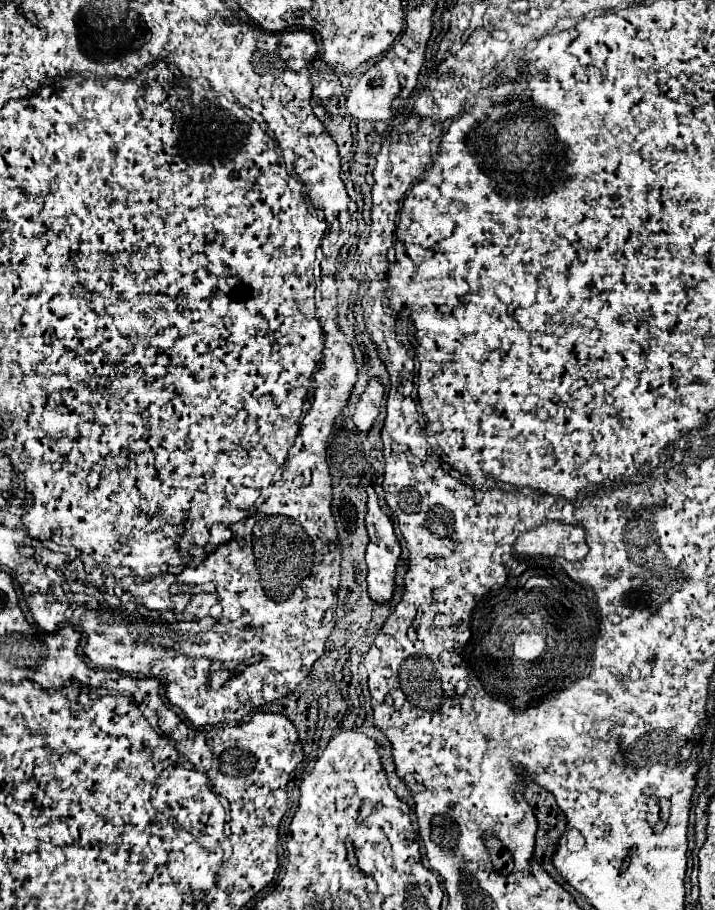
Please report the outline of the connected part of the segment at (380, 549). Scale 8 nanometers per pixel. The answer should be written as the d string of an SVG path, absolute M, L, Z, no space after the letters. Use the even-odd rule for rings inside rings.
M373 487L367 489L369 493L369 501L367 501L367 531L369 531L369 545L367 545L367 583L369 583L369 597L373 603L389 603L393 599L395 593L395 575L397 575L397 563L401 557L401 547L397 541L397 535L393 531L393 523L391 519L381 511L377 495L373 491Z

